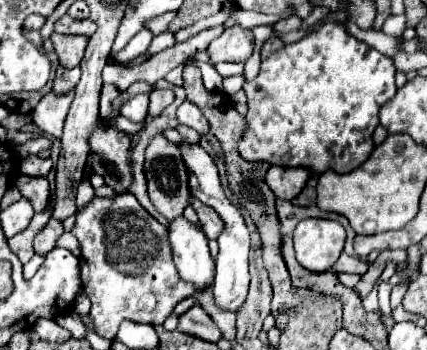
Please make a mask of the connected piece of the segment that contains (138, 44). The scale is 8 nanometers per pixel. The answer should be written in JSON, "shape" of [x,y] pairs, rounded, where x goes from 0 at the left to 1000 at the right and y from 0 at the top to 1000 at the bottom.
{"shape":[[[335,80],[330,91],[321,91],[321,97],[297,120],[297,131],[293,131],[288,143],[260,149],[255,160],[260,160],[260,171],[269,171],[269,177],[297,177],[297,171],[311,171],[316,160],[335,154],[335,149],[349,137],[354,109],[358,109],[358,97],[354,97],[349,86]]]}

